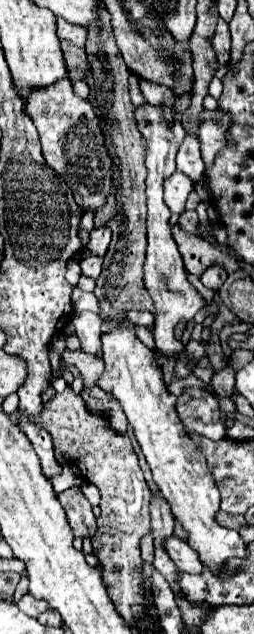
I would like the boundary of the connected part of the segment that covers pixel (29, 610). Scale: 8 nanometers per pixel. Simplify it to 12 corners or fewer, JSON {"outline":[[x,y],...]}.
{"outline":[[24,594],[18,602],[24,614],[36,618],[48,608],[46,600]]}

